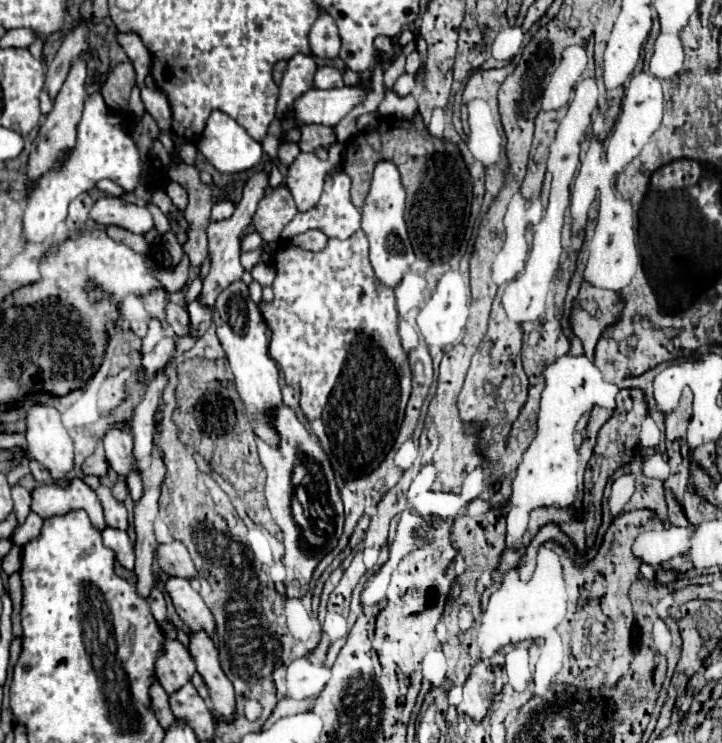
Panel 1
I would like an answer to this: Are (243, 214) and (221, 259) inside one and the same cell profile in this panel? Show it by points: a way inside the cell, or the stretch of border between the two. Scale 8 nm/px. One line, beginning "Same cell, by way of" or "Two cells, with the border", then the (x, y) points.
Same cell, by way of (218, 253)

